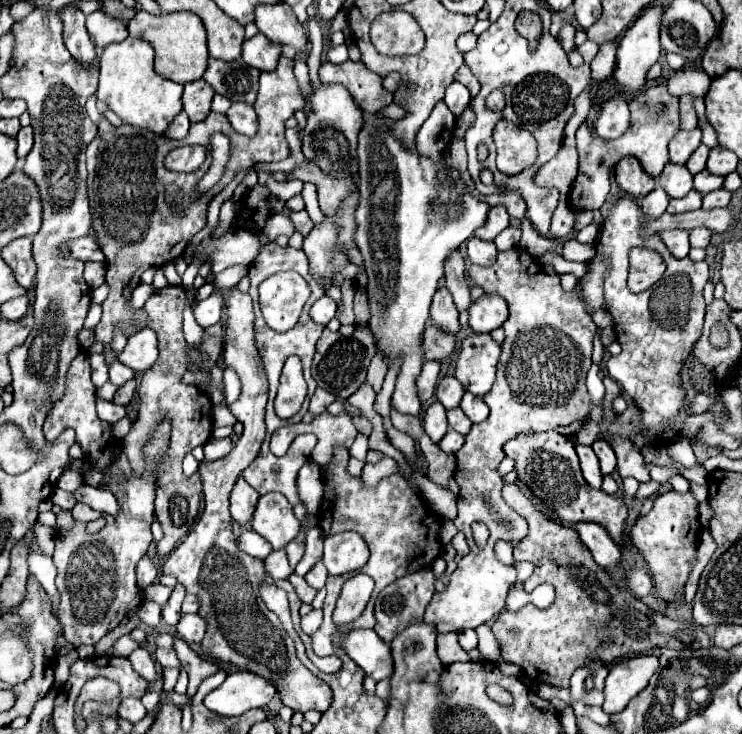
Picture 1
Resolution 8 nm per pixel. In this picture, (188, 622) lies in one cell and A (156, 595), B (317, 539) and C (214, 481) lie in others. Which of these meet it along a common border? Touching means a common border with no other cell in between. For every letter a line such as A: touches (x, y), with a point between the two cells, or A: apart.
A: apart
B: apart
C: touches (204, 624)

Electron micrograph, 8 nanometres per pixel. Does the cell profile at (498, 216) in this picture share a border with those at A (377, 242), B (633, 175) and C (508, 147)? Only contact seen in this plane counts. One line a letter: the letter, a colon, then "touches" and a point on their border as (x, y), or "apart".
A: touches (484, 223)
B: apart
C: apart

